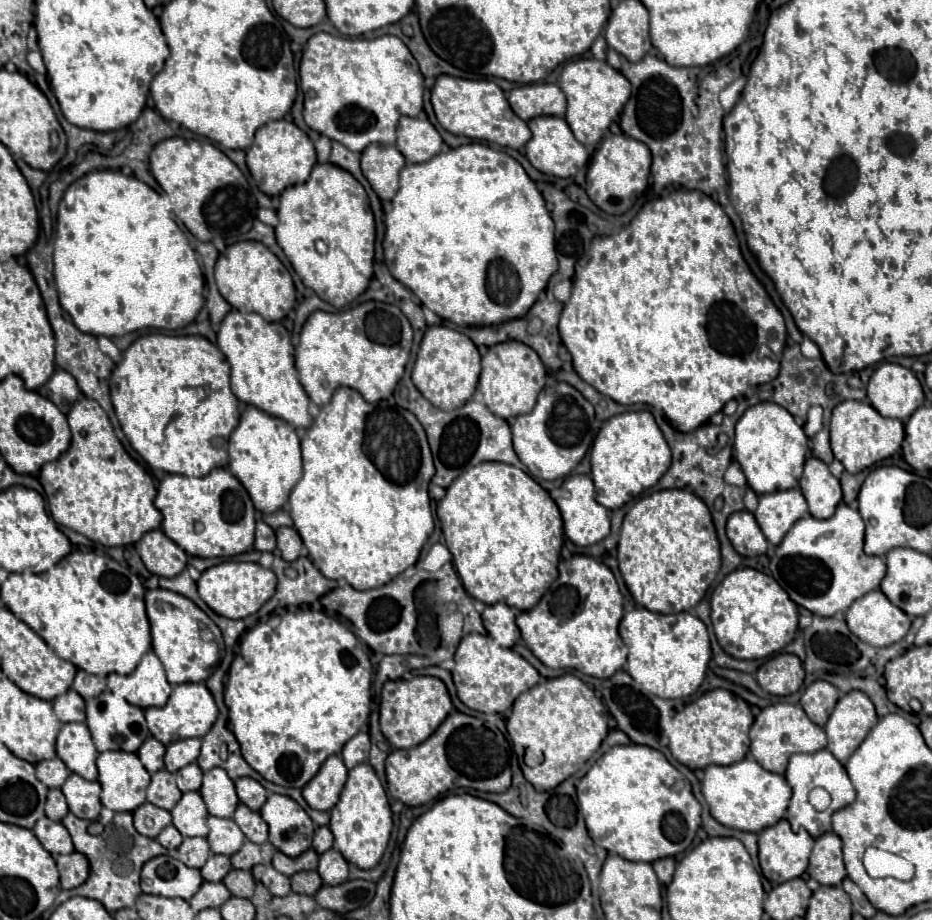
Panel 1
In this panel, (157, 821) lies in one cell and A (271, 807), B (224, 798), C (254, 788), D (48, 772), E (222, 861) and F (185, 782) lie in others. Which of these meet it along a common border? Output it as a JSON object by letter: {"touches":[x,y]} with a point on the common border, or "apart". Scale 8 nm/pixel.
{"A":"apart","B":"apart","C":"apart","D":"apart","E":"apart","F":"apart"}

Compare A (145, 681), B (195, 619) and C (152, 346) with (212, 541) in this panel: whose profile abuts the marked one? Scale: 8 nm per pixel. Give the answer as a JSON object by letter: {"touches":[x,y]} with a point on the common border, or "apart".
{"A":"apart","B":"apart","C":{"touches":[199,476]}}

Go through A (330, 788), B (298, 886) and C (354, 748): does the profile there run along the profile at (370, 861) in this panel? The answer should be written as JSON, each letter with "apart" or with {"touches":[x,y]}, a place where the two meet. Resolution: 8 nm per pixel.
{"A":{"touches":[340,791]},"B":"apart","C":{"touches":[357,764]}}

